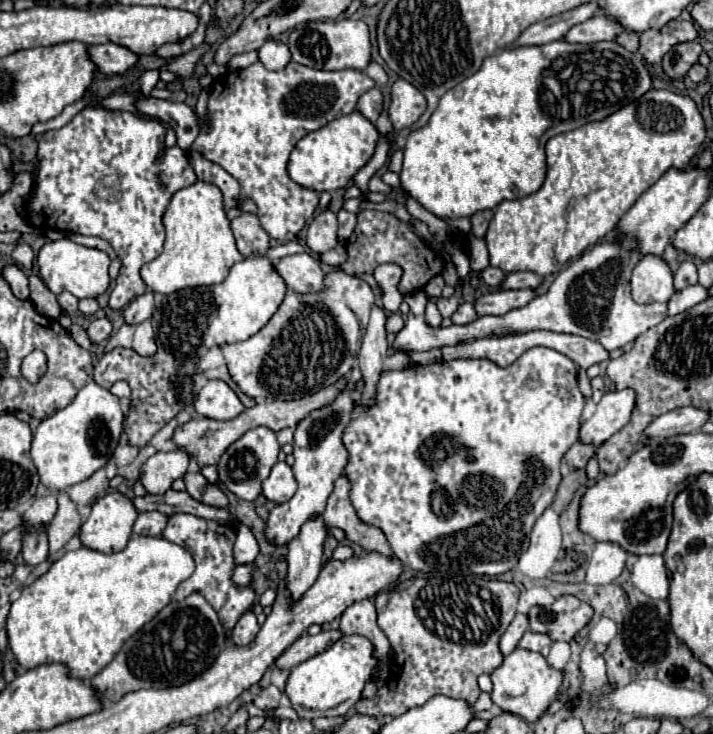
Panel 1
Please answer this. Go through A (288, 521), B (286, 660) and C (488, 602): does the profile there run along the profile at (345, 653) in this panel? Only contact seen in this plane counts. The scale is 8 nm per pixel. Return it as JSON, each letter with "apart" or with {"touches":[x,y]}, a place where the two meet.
{"A":"apart","B":{"touches":[317,653]},"C":{"touches":[389,669]}}

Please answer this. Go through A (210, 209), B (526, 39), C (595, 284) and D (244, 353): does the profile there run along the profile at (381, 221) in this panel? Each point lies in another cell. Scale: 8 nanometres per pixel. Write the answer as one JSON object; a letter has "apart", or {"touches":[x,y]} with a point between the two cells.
{"A":"apart","B":"apart","C":{"touches":[412,291]},"D":{"touches":[348,273]}}

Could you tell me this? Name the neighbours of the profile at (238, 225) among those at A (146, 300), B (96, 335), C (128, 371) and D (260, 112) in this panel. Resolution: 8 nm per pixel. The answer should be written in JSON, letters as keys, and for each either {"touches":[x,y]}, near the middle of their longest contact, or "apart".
{"A":"apart","B":"apart","C":{"touches":[254,255]},"D":{"touches":[263,228]}}

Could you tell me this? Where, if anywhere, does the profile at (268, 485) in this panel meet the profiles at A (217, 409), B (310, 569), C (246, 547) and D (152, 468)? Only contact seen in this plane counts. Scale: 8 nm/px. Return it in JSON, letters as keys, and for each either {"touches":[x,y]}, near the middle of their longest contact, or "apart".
{"A":"apart","B":"apart","C":"apart","D":"apart"}

